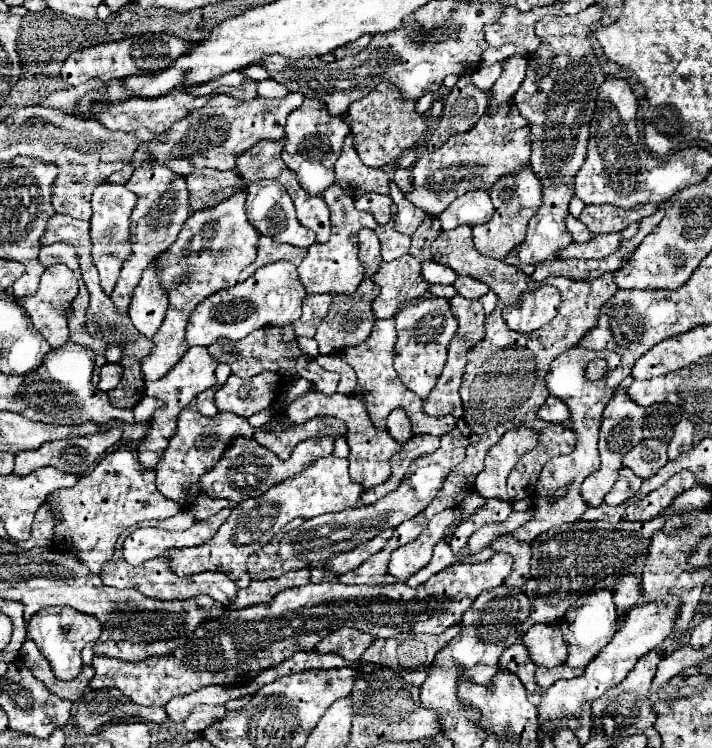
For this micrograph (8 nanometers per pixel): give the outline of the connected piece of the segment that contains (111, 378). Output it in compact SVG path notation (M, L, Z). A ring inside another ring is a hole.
M105 363L101 367L101 381L99 381L99 389L101 391L111 391L117 387L119 379L123 375L123 367L121 365L113 365L113 363Z

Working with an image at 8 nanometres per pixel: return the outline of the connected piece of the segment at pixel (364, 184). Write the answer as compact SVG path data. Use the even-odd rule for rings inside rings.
M353 135L345 137L341 157L335 163L335 183L351 195L365 195L365 193L389 193L389 173L371 169L361 163L357 151L353 149Z

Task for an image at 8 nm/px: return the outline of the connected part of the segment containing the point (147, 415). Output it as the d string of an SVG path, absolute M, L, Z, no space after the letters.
M143 397L143 399L137 403L137 407L133 409L135 421L137 421L137 423L141 423L141 421L151 421L153 411L155 411L157 407L161 407L161 401L157 401L157 399L153 399L153 397Z

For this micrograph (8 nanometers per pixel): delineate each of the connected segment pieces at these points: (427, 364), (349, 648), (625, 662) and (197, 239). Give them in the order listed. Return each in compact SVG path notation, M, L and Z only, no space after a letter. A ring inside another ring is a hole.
M445 297L419 299L403 307L395 315L395 321L397 321L395 371L409 391L417 393L421 399L427 399L447 363L447 347L453 335L457 333L457 319L451 313L449 299Z
M343 627L339 631L329 633L325 639L321 639L315 651L317 653L337 653L347 661L359 661L361 653L365 651L365 647L369 647L369 643L373 643L373 637L367 637L363 631Z
M669 597L665 603L645 603L639 607L633 607L623 621L623 627L615 633L615 637L595 655L595 659L585 667L585 673L581 677L573 679L559 679L555 681L543 695L539 705L539 727L543 729L547 719L561 719L561 717L579 717L583 711L583 705L587 701L599 699L607 689L621 683L627 675L627 671L637 663L639 657L649 653L651 649L657 649L673 631L673 621L677 617L679 601L675 597Z
M239 191L213 207L195 211L181 227L175 243L153 261L157 279L163 285L163 289L169 293L169 305L159 331L153 335L153 351L141 361L141 371L145 381L161 379L187 351L185 323L189 321L193 307L201 303L201 299L213 295L215 291L233 287L237 283L239 273L255 261L261 235L247 221L245 199L247 193ZM183 273L191 273L191 279L177 285L175 279L181 277Z

